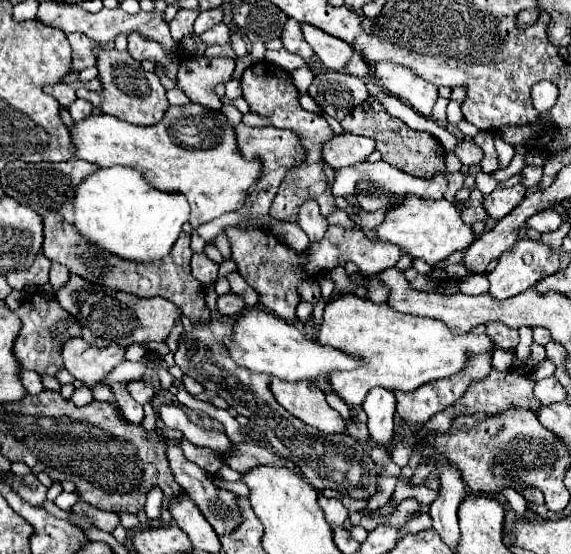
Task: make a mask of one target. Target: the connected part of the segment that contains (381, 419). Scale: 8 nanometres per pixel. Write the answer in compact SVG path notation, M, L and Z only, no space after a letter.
M373 388L365 402L363 402L363 410L367 412L369 420L369 432L371 438L383 446L383 448L391 448L393 446L393 416L395 416L395 394L385 390L385 388Z

